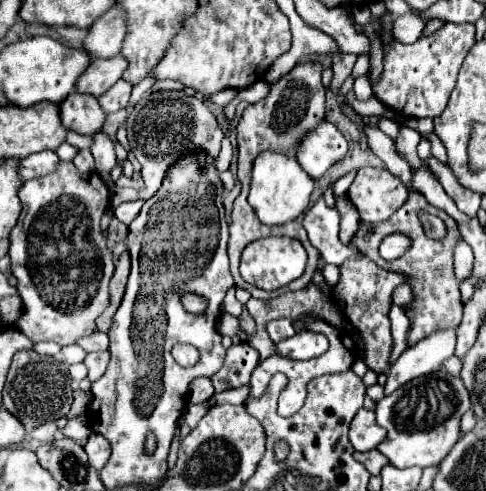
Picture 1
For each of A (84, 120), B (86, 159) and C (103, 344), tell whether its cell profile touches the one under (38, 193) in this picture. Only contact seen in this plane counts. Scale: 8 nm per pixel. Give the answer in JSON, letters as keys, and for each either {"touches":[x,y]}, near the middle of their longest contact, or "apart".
{"A":"apart","B":{"touches":[81,171]},"C":{"touches":[84,336]}}

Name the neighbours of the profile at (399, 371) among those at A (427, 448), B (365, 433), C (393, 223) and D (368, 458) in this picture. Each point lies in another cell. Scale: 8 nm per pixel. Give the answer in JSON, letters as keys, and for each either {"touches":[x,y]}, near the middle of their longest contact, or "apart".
{"A":{"touches":[413,379]},"B":"apart","C":{"touches":[430,334]},"D":"apart"}

